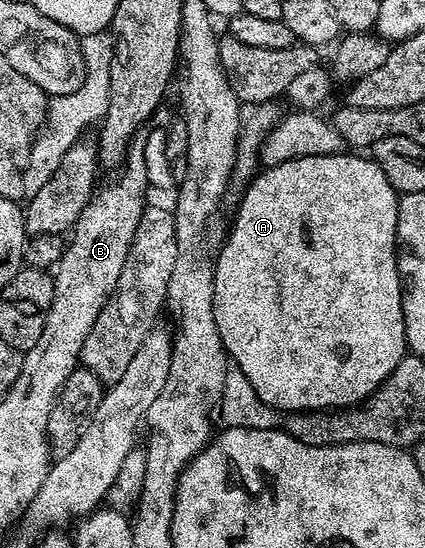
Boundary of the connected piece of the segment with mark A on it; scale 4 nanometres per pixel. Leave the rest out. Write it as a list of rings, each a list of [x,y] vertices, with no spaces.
[[[342,152],[340,154],[320,154],[319,156],[299,156],[287,160],[278,166],[262,169],[254,177],[253,181],[245,187],[240,195],[241,203],[237,206],[237,215],[233,218],[233,227],[229,230],[229,239],[221,246],[221,251],[216,251],[213,263],[213,311],[215,312],[215,328],[219,332],[219,340],[223,340],[223,348],[229,355],[232,365],[247,376],[251,382],[251,388],[255,388],[257,399],[277,412],[292,412],[294,410],[323,410],[326,412],[336,411],[338,408],[352,408],[365,401],[370,394],[374,394],[381,387],[381,383],[387,380],[395,372],[395,368],[406,357],[405,325],[403,324],[403,300],[401,299],[401,273],[397,267],[397,203],[399,195],[397,189],[387,180],[383,168],[373,162],[372,157],[360,158],[357,152]]]

